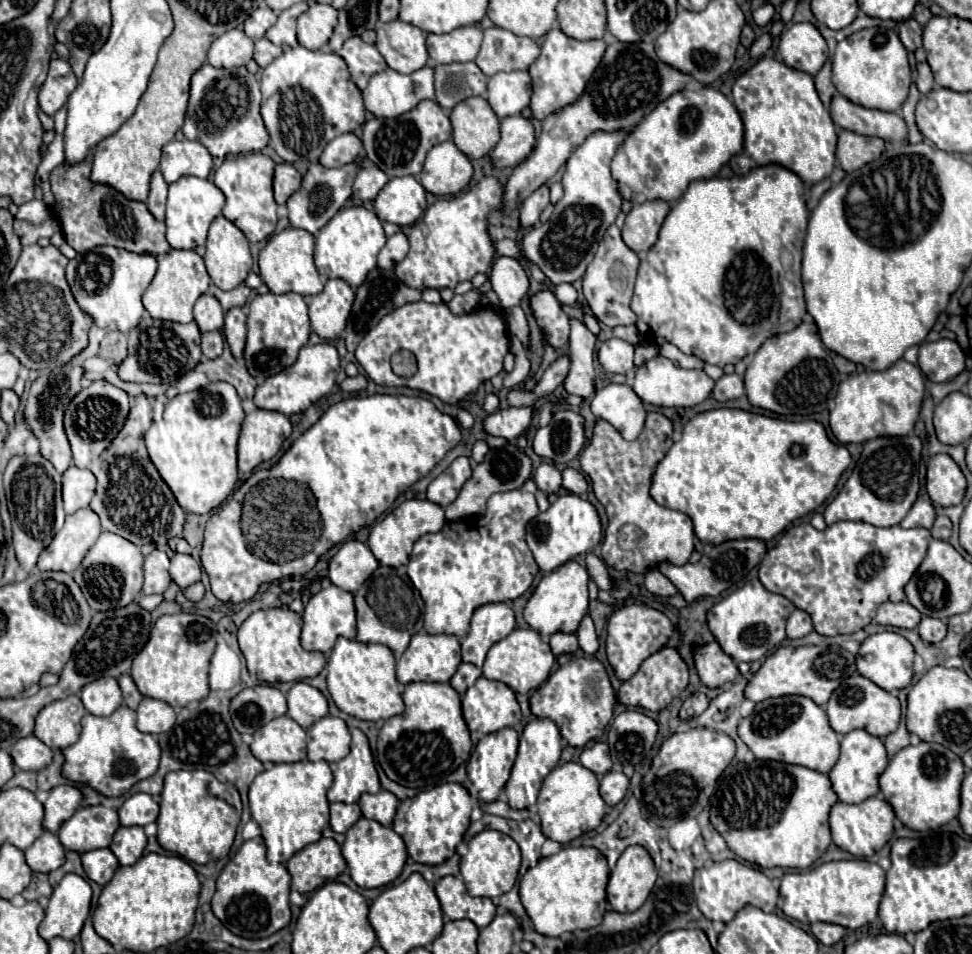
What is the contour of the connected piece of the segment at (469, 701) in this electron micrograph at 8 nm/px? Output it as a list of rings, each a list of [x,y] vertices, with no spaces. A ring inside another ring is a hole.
[[[479,677],[461,697],[463,717],[471,733],[493,733],[513,727],[521,719],[521,709],[515,693],[499,683]]]

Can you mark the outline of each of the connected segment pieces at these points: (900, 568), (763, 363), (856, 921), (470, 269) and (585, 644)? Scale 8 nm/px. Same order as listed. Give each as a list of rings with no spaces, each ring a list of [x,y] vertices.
[[[839,521],[823,531],[817,531],[811,523],[803,523],[785,531],[777,545],[765,555],[759,565],[759,579],[767,591],[783,595],[797,609],[807,611],[819,635],[849,635],[867,627],[873,621],[875,611],[881,603],[905,599],[903,587],[907,585],[915,569],[921,565],[929,541],[931,533],[923,527],[903,529],[901,525],[895,525],[883,529],[863,521]]]
[[[801,323],[789,333],[769,337],[753,355],[745,371],[745,389],[749,403],[795,421],[819,421],[827,427],[829,403],[839,387],[839,373],[823,347],[817,325]]]
[[[829,861],[805,873],[785,873],[779,887],[781,911],[801,923],[835,923],[845,929],[859,929],[877,919],[879,899],[883,895],[885,871],[869,861]]]
[[[483,177],[469,191],[435,201],[413,225],[409,233],[411,249],[407,257],[395,265],[395,275],[413,289],[453,289],[459,281],[469,281],[477,273],[489,273],[495,251],[485,233],[487,213],[501,203],[501,191],[503,187],[495,177]]]
[[[589,615],[581,621],[577,639],[579,639],[579,647],[581,647],[583,653],[587,653],[587,655],[595,655],[595,653],[599,651],[599,639],[597,639],[595,625],[593,625],[593,621],[589,619]]]

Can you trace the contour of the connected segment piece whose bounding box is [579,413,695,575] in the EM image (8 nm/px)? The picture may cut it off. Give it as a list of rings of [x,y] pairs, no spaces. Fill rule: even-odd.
[[[659,413],[647,415],[645,427],[635,441],[623,439],[613,425],[599,419],[595,425],[591,443],[579,455],[581,469],[583,473],[589,475],[595,497],[605,507],[609,517],[609,525],[605,529],[603,553],[601,553],[603,561],[609,567],[645,575],[649,569],[659,567],[665,561],[673,565],[685,565],[693,553],[695,533],[693,533],[691,519],[681,511],[673,511],[673,509],[657,505],[649,495],[651,475],[655,471],[655,465],[663,459],[667,449],[673,445],[671,435],[673,435],[671,421]],[[623,525],[635,525],[639,529],[641,535],[635,547],[619,545],[617,533]]]

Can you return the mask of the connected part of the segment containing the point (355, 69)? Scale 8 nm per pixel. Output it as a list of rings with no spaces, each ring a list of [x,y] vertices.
[[[351,37],[343,43],[343,47],[337,51],[337,55],[341,55],[349,67],[349,75],[351,75],[351,81],[359,87],[359,89],[365,89],[367,87],[367,81],[387,69],[387,63],[385,59],[381,57],[381,53],[365,43],[361,37]]]

